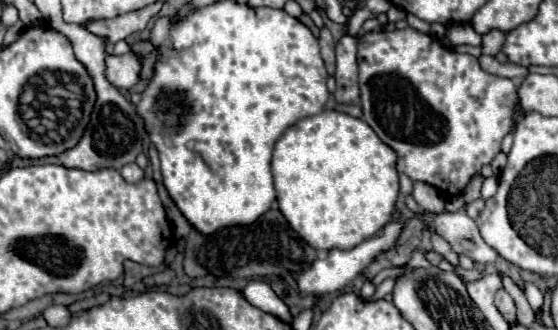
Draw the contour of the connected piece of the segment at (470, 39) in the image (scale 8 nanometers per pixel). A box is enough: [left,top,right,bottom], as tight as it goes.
[446,24,482,46]

